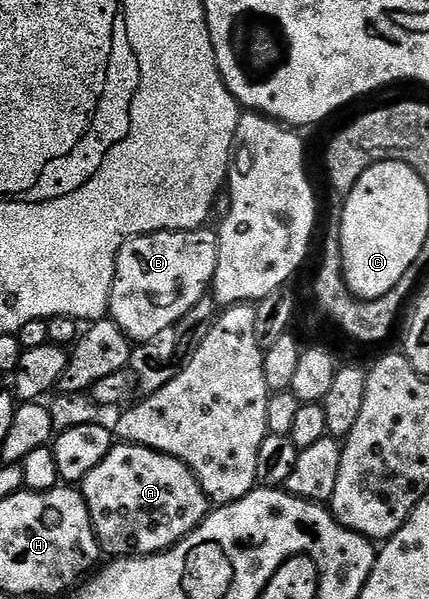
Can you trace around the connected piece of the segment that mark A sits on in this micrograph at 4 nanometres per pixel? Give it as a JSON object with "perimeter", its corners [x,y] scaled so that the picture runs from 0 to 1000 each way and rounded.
{"perimeter":[[[263,743],[261,753],[196,796],[191,823],[235,920],[245,927],[261,925],[252,928],[263,933],[375,925],[452,888],[452,881],[469,878],[490,856],[490,833],[443,781],[406,761],[338,745]]]}

